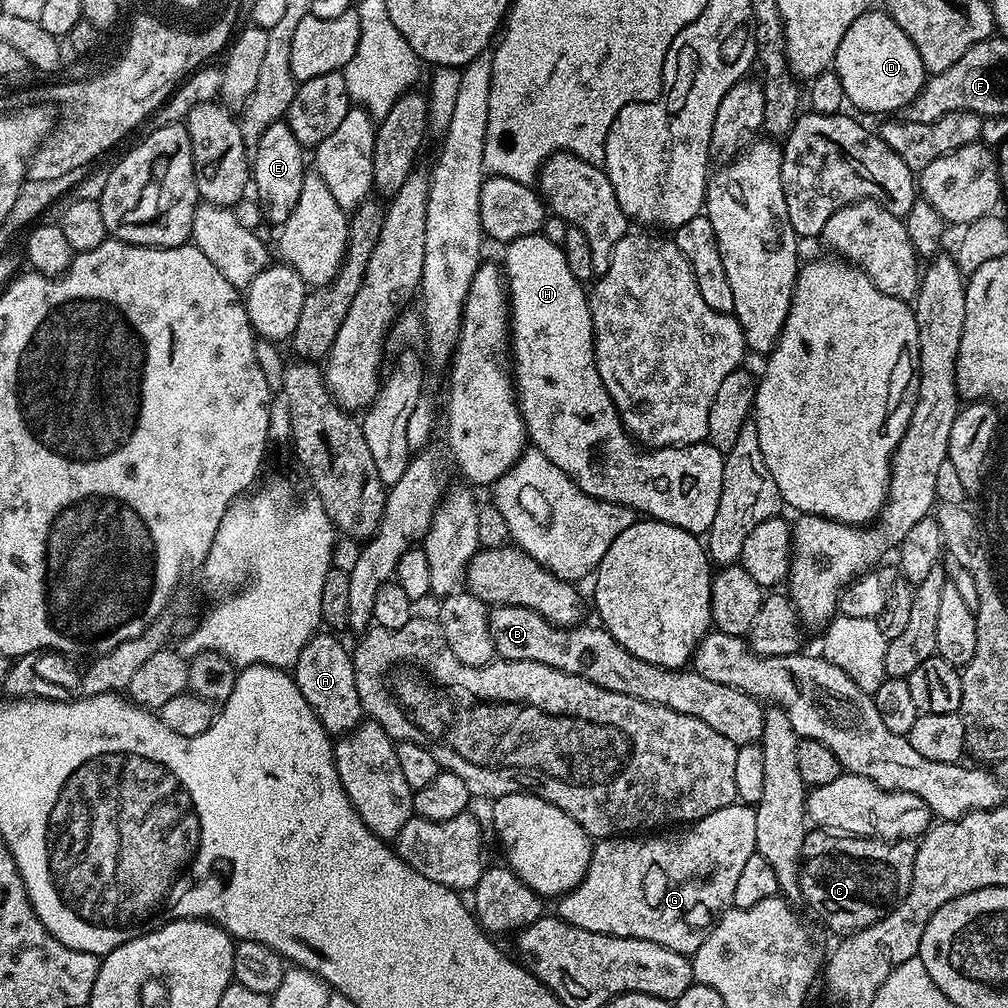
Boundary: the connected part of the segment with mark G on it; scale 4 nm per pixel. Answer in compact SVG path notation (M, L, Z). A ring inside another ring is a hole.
M739 802L730 806L722 806L722 810L714 810L714 814L706 814L706 818L689 823L685 832L672 830L669 836L640 836L641 834L625 834L619 838L604 838L592 849L590 864L582 882L578 882L576 888L559 897L558 915L560 919L568 924L578 926L582 930L590 930L598 934L607 936L621 936L622 938L638 938L646 942L658 942L658 946L666 946L666 950L683 952L685 954L695 954L698 946L702 946L704 937L708 935L708 929L716 923L721 912L725 911L732 904L734 898L734 885L738 883L738 877L745 862L751 856L756 855L756 839L754 833L756 829L756 810L751 804L741 804Z

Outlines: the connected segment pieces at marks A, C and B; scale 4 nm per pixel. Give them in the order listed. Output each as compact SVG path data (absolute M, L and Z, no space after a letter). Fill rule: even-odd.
M313 635L298 654L294 665L294 679L298 690L302 690L302 698L306 698L326 731L330 734L347 734L362 720L352 652L344 649L334 637L320 635Z
M812 830L805 835L800 855L800 896L832 932L851 934L866 926L874 926L890 914L906 898L914 878L916 844L911 840L878 840L863 836L833 834L827 830Z
M513 604L493 607L489 611L488 622L490 638L499 659L542 662L542 666L581 676L602 690L666 706L678 714L690 714L690 718L706 722L706 726L718 730L722 738L730 738L730 742L737 746L755 744L760 739L764 708L756 697L734 686L722 686L722 682L710 682L710 678L702 678L702 674L691 670L663 668L642 662L642 658L634 658L634 654L630 654L630 650L619 644L603 626L587 628L584 622L575 626L557 626L534 610Z

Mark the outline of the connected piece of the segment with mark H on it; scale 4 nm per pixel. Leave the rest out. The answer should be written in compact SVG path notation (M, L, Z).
M537 234L513 240L507 248L502 268L508 279L506 287L510 297L510 372L514 377L516 405L531 447L550 458L550 462L554 462L554 466L558 466L558 470L562 470L588 496L595 496L605 504L621 504L635 510L641 517L661 520L693 534L707 533L718 510L725 453L707 442L636 452L637 441L624 431L614 402L596 369L589 293L570 270L563 247L550 242L543 234Z

